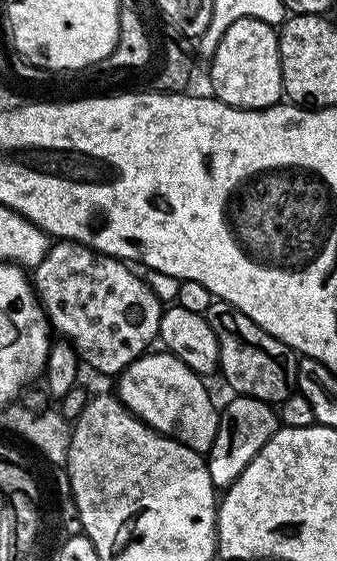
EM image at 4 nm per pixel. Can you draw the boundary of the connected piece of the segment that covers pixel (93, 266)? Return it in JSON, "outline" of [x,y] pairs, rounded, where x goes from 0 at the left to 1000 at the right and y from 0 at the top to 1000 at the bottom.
{"outline":[[[169,428],[148,433],[139,460],[128,460],[128,467],[116,467],[116,474],[92,485],[110,533],[134,547],[134,565],[145,569],[154,590],[217,615],[249,654],[255,649],[326,674],[356,670],[368,656],[389,652],[389,645],[457,619],[484,554],[484,537],[448,517],[427,490],[404,492],[383,478],[392,476],[374,465],[344,463],[252,435],[220,428]]]}

